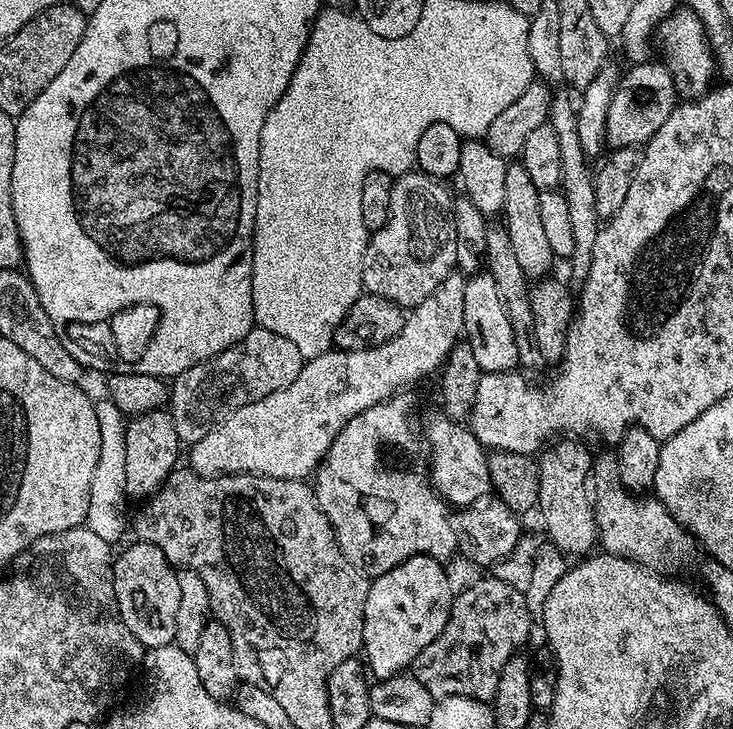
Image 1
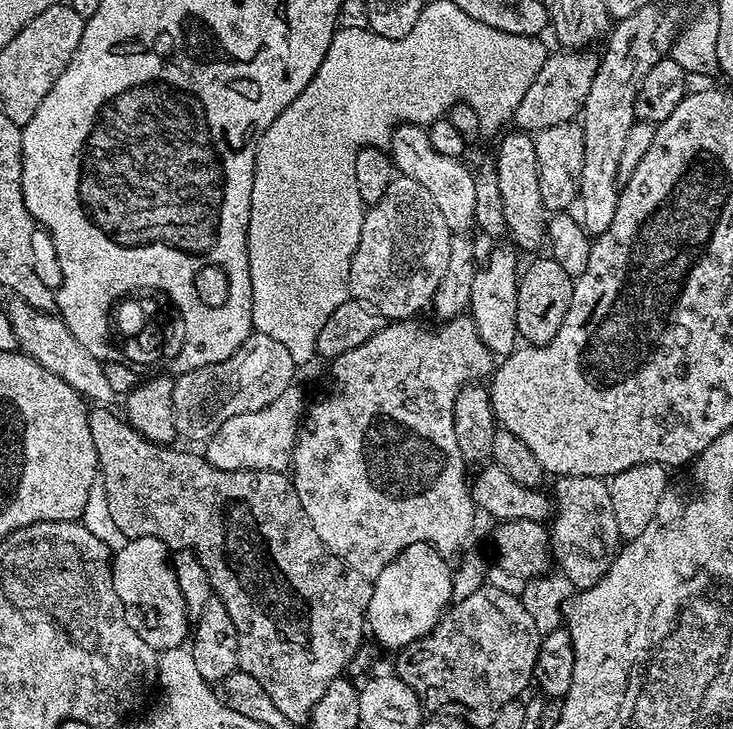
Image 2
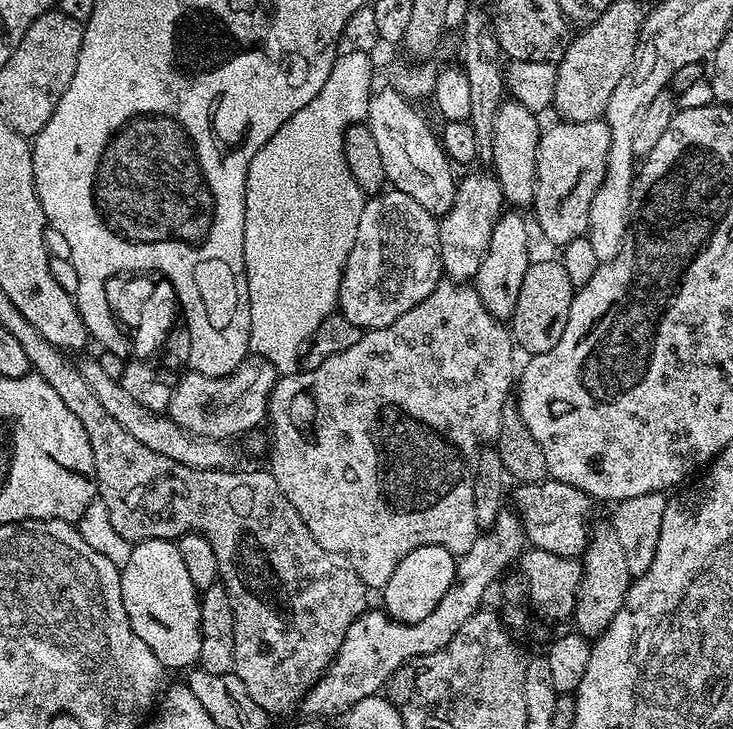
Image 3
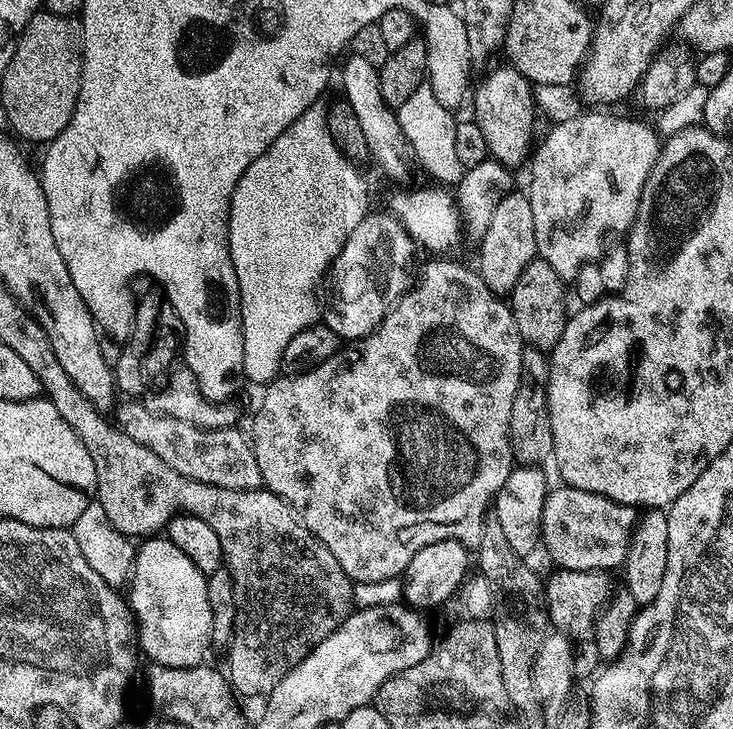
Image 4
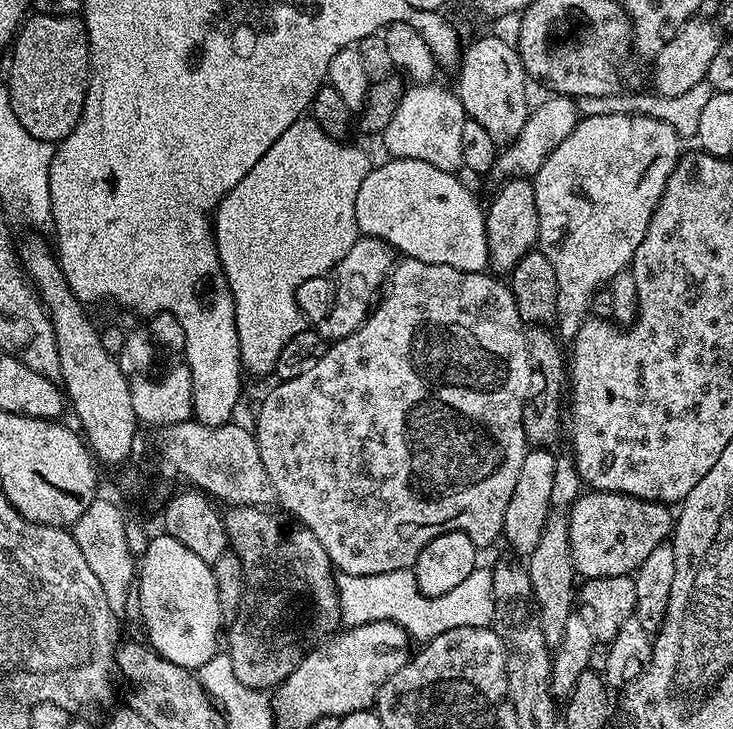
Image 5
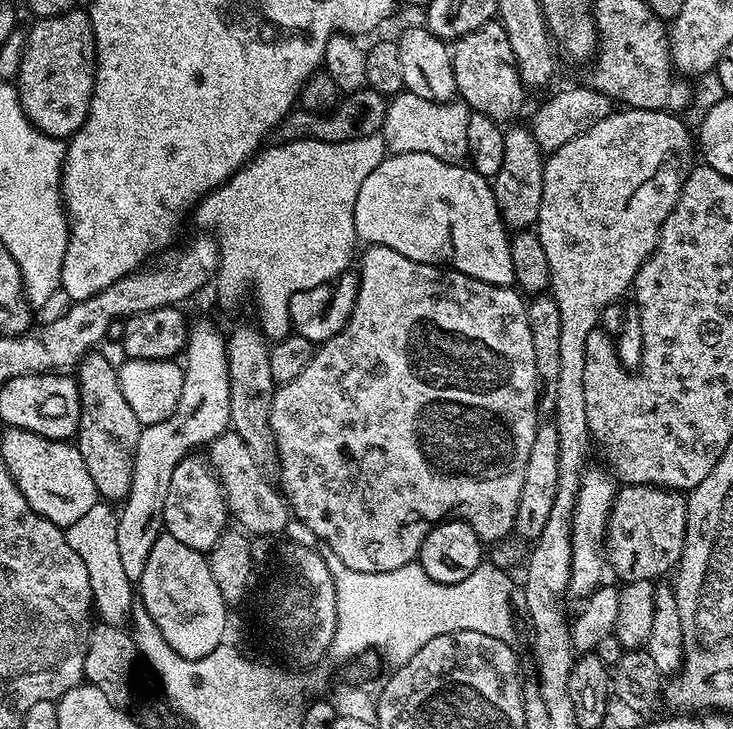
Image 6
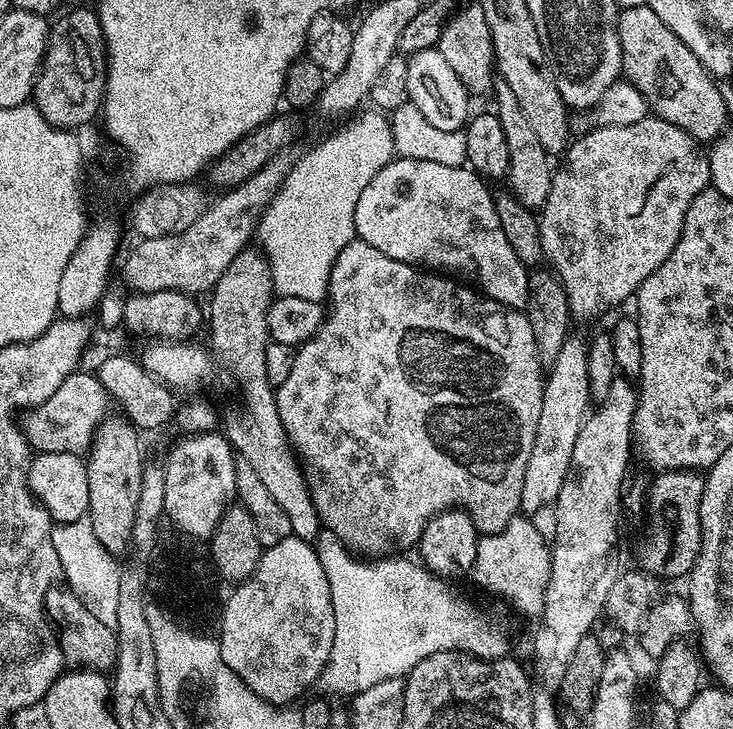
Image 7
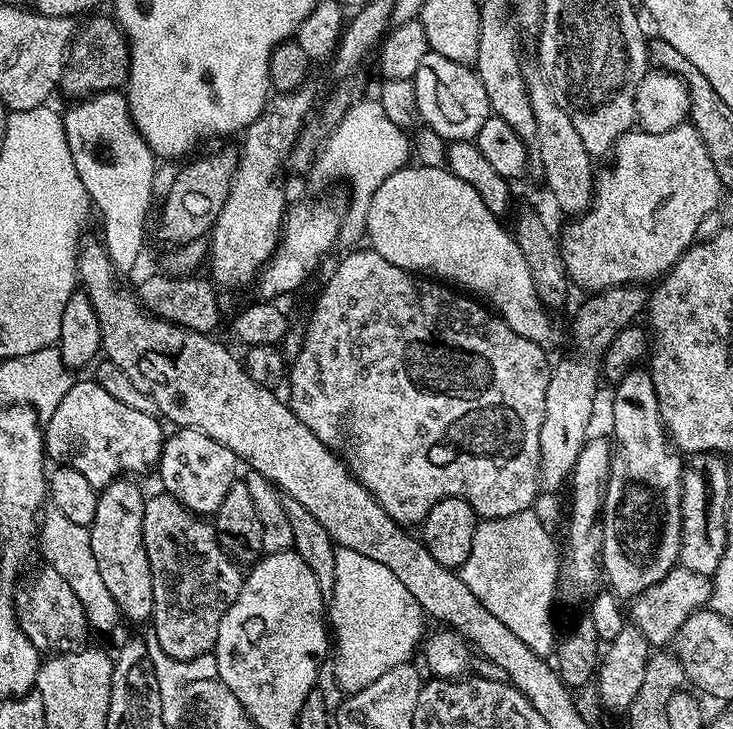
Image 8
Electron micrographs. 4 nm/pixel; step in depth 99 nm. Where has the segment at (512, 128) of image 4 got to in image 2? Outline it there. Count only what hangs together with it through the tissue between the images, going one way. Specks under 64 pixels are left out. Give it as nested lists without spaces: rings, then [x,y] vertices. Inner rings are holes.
[[[512,130],[509,136],[503,136],[499,137],[500,149],[495,150],[494,157],[505,207],[507,235],[521,253],[532,252],[535,248],[543,249],[548,235],[549,213],[542,202],[542,190],[538,190],[536,141],[529,133],[519,130]]]

